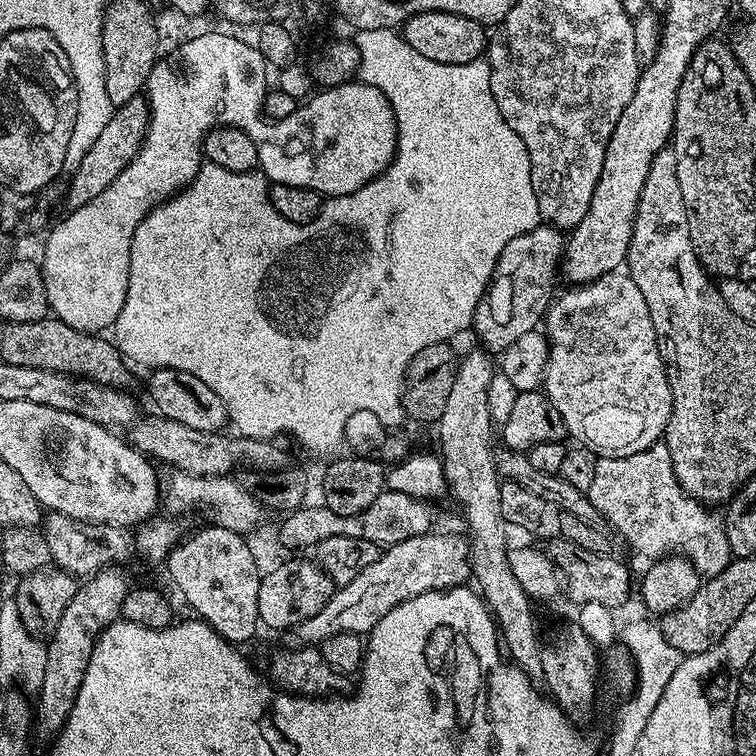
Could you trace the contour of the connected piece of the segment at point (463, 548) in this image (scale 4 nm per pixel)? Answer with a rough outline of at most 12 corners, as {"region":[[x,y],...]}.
{"region":[[433,530],[387,545],[295,628],[304,646],[367,634],[418,594],[461,587],[469,541]]}

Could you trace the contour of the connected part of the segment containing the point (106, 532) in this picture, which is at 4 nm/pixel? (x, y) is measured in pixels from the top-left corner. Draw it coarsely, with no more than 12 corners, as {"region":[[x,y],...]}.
{"region":[[43,517],[55,565],[94,576],[134,552],[129,529]]}

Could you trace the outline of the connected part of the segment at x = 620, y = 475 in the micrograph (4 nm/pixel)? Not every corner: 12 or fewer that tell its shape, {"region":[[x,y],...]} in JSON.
{"region":[[663,442],[601,456],[590,502],[648,558],[701,577],[734,557]]}

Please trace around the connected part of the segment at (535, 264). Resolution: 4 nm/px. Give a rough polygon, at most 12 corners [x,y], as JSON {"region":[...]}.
{"region":[[566,236],[506,242],[471,331],[492,354],[541,327]]}

